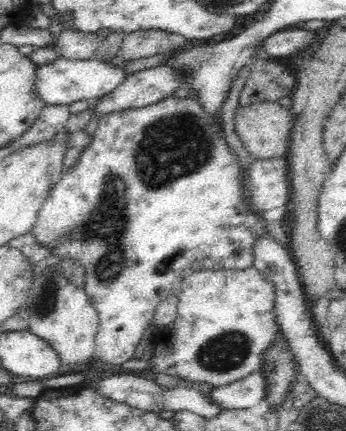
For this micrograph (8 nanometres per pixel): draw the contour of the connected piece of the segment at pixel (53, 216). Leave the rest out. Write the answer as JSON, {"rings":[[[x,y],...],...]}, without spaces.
{"rings":[[[170,96],[154,104],[134,109],[114,110],[97,119],[98,128],[92,134],[90,144],[83,150],[80,160],[70,170],[65,169],[59,181],[52,187],[49,197],[43,202],[31,235],[36,242],[51,248],[51,256],[63,260],[75,260],[84,267],[83,289],[92,302],[92,307],[98,311],[99,327],[95,336],[95,364],[122,364],[134,358],[134,352],[142,340],[144,330],[152,324],[151,320],[162,300],[172,295],[174,284],[179,281],[182,270],[191,268],[195,260],[210,258],[216,264],[222,264],[224,270],[244,270],[253,266],[253,246],[255,240],[264,232],[264,225],[256,215],[257,209],[250,211],[242,199],[242,172],[236,156],[224,140],[223,127],[220,120],[215,120],[203,106],[192,98],[175,98]]]}

